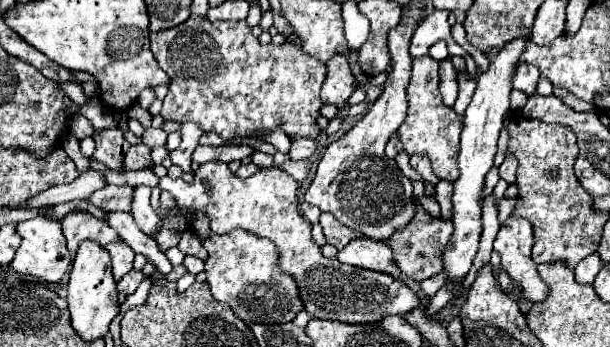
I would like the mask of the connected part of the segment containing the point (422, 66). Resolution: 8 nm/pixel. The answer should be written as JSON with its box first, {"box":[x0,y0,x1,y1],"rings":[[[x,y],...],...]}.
{"box":[397,54,461,180],"rings":[[[429,54],[413,60],[413,76],[407,88],[409,110],[405,122],[399,126],[397,134],[407,154],[427,154],[433,166],[433,172],[439,178],[451,180],[457,178],[457,150],[459,150],[459,134],[461,134],[461,118],[447,108],[441,100],[439,92],[439,60]]]}

